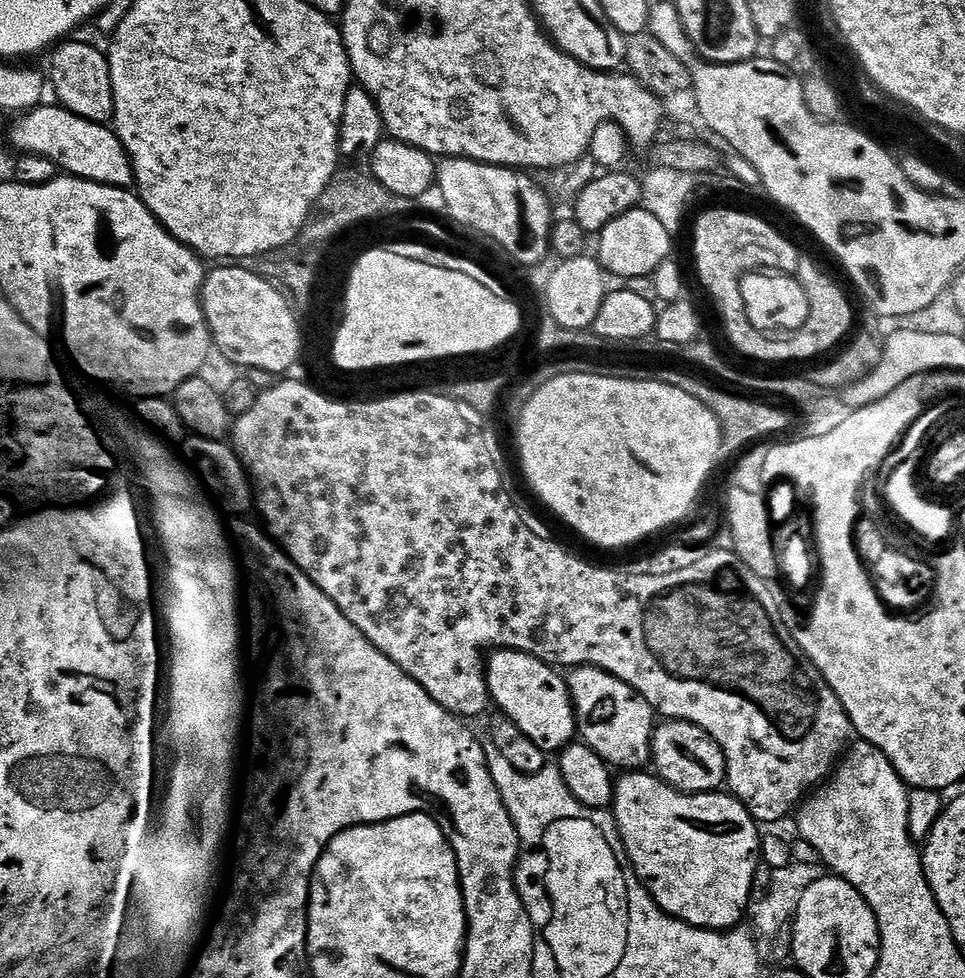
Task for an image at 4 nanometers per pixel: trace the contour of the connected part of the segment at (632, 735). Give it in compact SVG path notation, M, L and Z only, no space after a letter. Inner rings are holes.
M607 676L601 682L604 687L598 693L598 700L603 704L602 708L609 714L596 714L592 720L583 721L582 740L593 752L603 758L609 765L624 768L620 770L640 770L644 763L651 761L654 756L654 729L658 720L652 711L652 707L629 688L621 680L615 680L612 676Z

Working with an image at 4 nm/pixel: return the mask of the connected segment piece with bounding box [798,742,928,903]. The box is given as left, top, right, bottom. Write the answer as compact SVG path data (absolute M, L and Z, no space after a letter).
M867 742L853 743L831 779L799 809L799 839L806 841L820 855L821 861L836 871L833 873L839 879L853 884L863 894L866 903L872 901L872 884L927 884L921 849L908 833L909 795L909 785L896 773L886 754L876 751Z

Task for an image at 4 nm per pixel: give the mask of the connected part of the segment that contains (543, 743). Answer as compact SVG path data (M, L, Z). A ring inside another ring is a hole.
M531 656L529 660L524 660L524 672L486 672L488 678L488 690L495 707L509 718L525 737L529 736L540 748L545 748L553 754L573 743L578 736L578 720L576 724L576 712L572 701L572 694L568 689L568 681L555 667L549 666L542 660Z

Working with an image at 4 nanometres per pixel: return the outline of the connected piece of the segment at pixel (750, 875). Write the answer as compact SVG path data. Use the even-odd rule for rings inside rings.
M644 774L621 775L624 777L621 780L619 777L618 783L614 788L614 809L616 808L616 821L614 821L614 824L619 831L620 841L624 843L627 858L636 872L636 879L642 882L648 881L648 884L651 885L650 894L655 893L656 896L659 896L660 903L664 904L664 907L671 909L672 912L676 912L677 915L684 916L687 920L692 920L695 926L697 924L705 924L712 927L713 930L735 929L741 923L739 920L743 916L745 918L746 913L749 911L750 901L754 893L753 884L756 880L758 869L756 856L758 860L758 853L762 848L762 832L759 832L761 829L758 827L757 821L753 820L748 812L748 807L727 791L717 790L714 792L693 792L689 794L673 788L670 784L665 784L659 775L640 775Z

